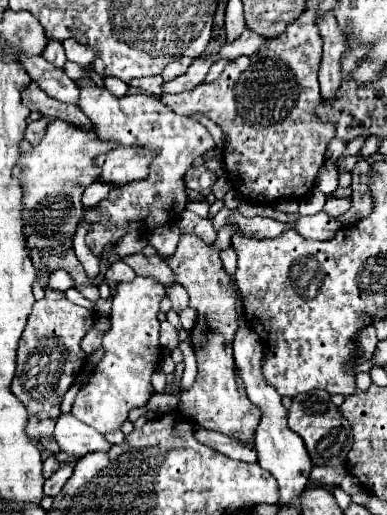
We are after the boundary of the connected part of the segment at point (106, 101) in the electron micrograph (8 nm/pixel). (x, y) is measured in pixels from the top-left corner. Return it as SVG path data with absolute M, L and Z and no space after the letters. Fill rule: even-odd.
M82 78L76 84L80 88L78 106L94 122L94 128L102 140L114 140L122 146L146 146L158 152L152 160L146 180L112 190L108 200L102 200L96 206L104 220L100 224L94 224L94 228L86 234L86 242L90 250L98 256L112 242L118 242L128 232L128 226L134 226L140 234L148 236L156 226L164 226L166 222L180 216L186 210L188 200L184 192L186 186L182 182L184 172L194 164L198 156L202 156L216 144L202 124L188 116L178 116L170 112L170 108L154 96L148 96L144 92L132 92L118 98L106 88L96 86L90 78Z

